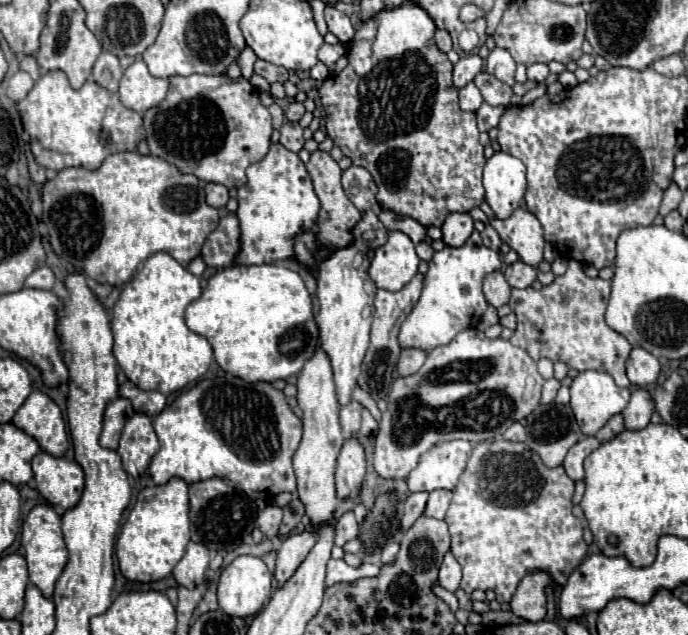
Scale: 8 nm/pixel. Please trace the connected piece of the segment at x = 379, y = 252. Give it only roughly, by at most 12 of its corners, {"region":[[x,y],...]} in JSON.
{"region":[[404,232],[376,248],[368,274],[378,288],[400,290],[420,258]]}

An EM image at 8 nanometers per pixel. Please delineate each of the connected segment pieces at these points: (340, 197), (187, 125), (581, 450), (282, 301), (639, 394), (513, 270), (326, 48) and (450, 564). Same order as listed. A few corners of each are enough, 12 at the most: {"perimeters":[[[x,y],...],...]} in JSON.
{"perimeters":[[[328,152],[306,170],[318,194],[316,262],[354,242],[362,212],[346,198]],[[170,76],[154,156],[240,188],[272,122],[244,78]],[[586,436],[568,450],[562,466],[572,480],[584,480],[582,462],[600,446]],[[286,264],[218,270],[186,324],[222,370],[298,374],[318,346]],[[648,390],[632,392],[624,408],[626,428],[646,428],[654,412]],[[522,260],[506,266],[504,276],[512,288],[528,288],[536,268]],[[324,44],[318,52],[320,62],[334,64],[346,54],[344,44]],[[452,552],[444,556],[438,584],[456,592],[462,580],[462,568]]]}

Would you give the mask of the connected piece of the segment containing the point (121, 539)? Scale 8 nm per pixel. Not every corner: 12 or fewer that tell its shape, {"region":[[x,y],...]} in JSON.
{"region":[[188,484],[140,490],[116,542],[128,580],[172,574],[190,542]]}

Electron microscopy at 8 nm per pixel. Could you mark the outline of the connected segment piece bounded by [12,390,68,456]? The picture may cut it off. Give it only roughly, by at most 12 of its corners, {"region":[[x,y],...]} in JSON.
{"region":[[34,390],[12,422],[44,452],[62,456],[68,436],[62,412]]}

